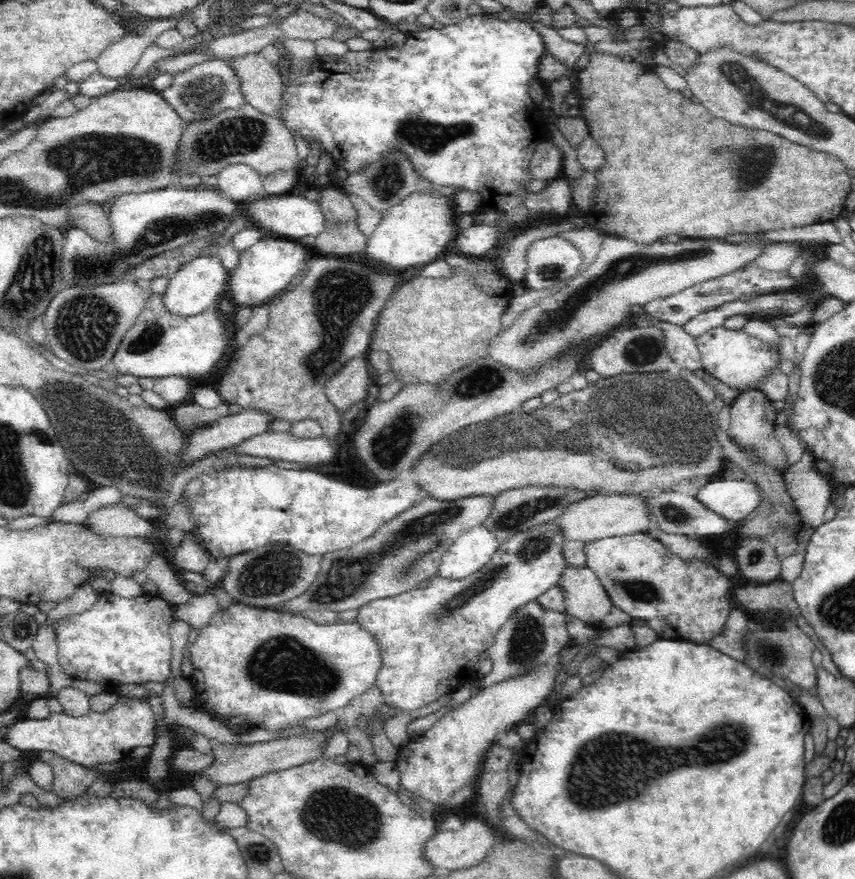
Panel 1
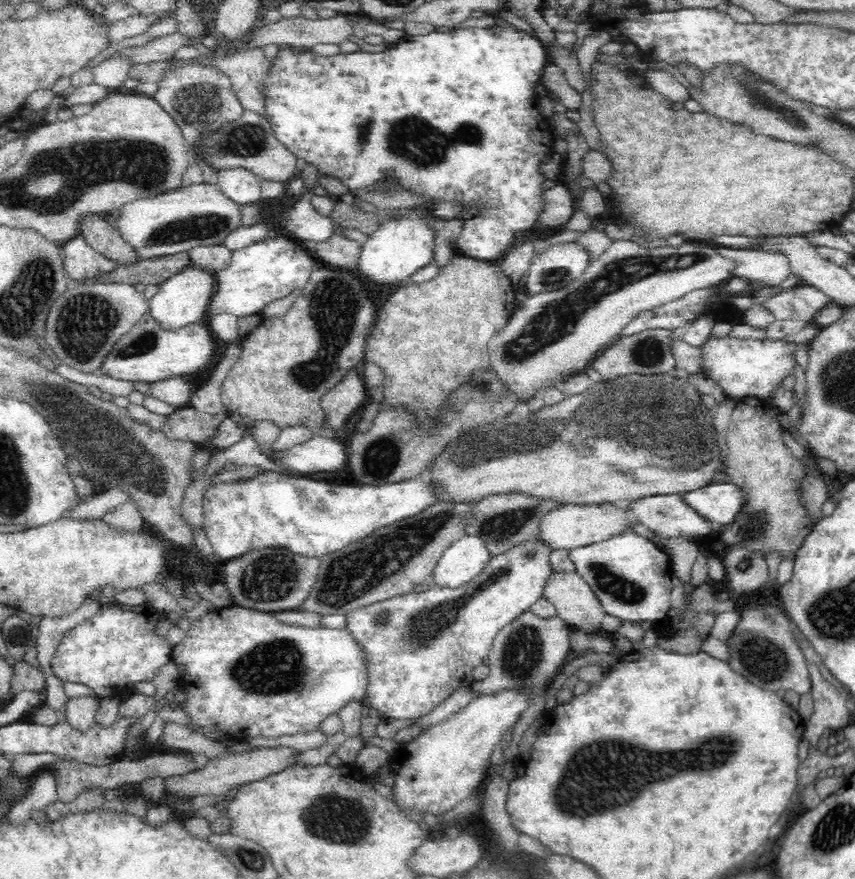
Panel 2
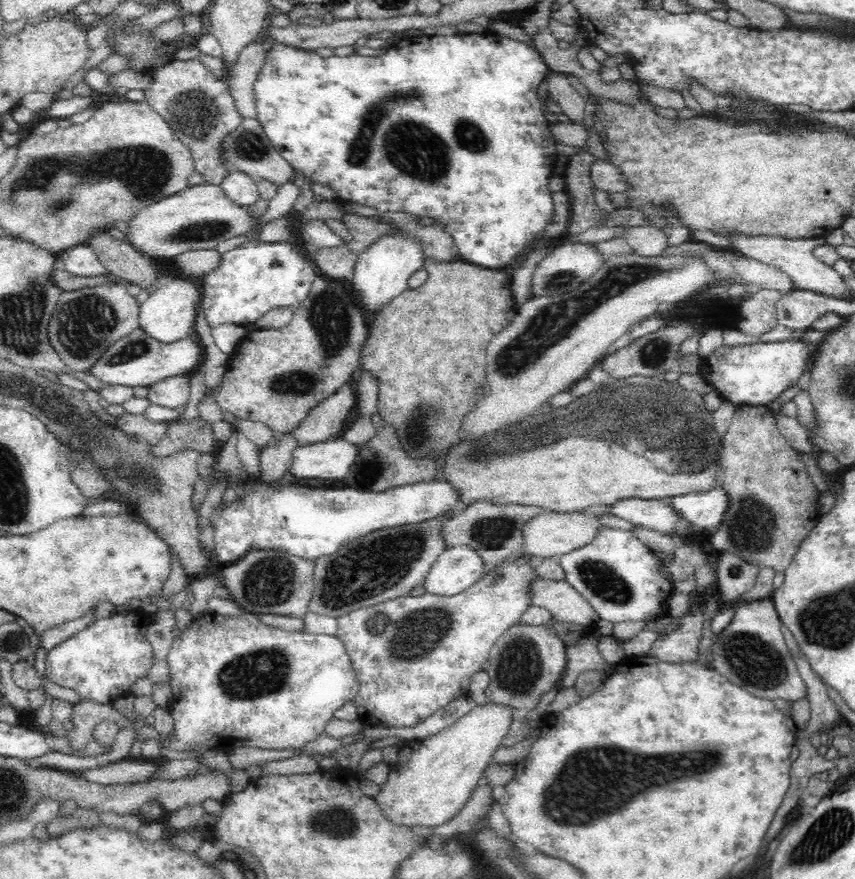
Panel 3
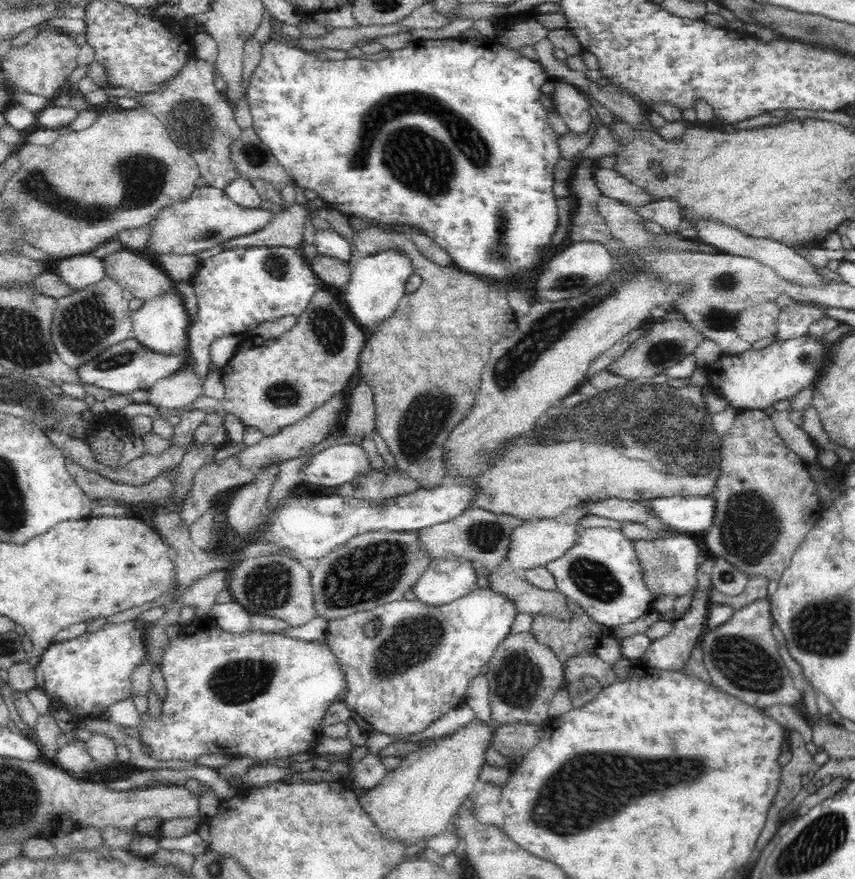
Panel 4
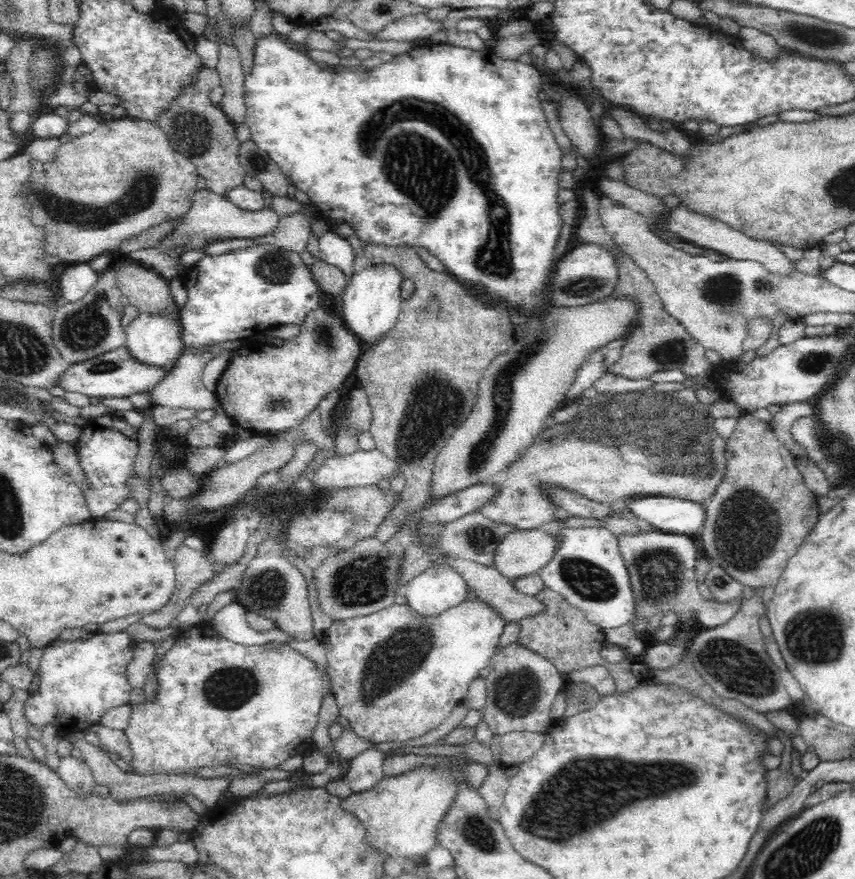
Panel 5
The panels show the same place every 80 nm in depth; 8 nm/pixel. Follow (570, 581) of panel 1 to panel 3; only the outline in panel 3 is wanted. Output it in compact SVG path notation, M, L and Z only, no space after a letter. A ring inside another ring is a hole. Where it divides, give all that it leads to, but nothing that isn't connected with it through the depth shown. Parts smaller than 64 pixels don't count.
M540 578L533 587L532 605L546 607L555 621L596 629L600 615L568 579Z

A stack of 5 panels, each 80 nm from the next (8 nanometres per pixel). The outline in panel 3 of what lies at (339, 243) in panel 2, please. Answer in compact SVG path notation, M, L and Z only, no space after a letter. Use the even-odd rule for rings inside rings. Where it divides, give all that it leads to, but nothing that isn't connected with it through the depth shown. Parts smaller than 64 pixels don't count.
M342 242L339 245L318 247L314 261L324 275L351 282L358 257L350 250L348 243Z

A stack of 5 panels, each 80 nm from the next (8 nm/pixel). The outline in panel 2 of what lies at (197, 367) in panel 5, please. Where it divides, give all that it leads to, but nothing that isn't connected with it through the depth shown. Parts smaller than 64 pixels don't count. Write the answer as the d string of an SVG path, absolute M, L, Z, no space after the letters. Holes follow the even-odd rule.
M174 376L151 384L151 396L177 408L190 405L190 396L194 392L190 379Z

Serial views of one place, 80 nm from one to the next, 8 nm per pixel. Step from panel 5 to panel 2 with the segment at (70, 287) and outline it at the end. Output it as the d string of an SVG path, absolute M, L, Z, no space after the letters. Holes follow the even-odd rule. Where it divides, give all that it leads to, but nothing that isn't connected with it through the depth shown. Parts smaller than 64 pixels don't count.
M80 232L63 242L62 251L66 277L76 285L98 283L119 267L116 259L96 251Z

